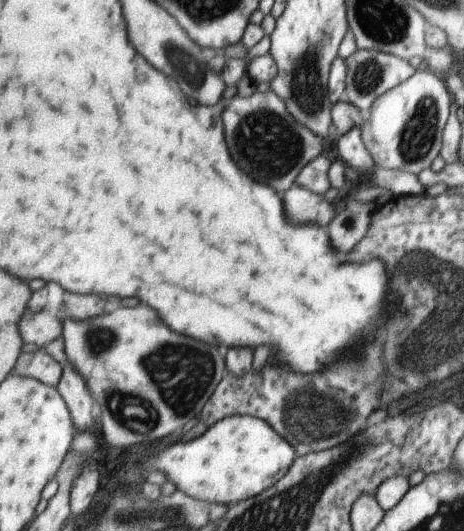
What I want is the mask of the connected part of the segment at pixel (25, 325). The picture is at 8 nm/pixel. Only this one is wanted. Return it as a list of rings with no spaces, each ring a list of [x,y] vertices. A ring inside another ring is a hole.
[[[28,310],[21,322],[21,335],[24,343],[30,342],[43,348],[63,336],[63,328],[64,321],[60,315],[52,314],[48,310],[40,313]]]

